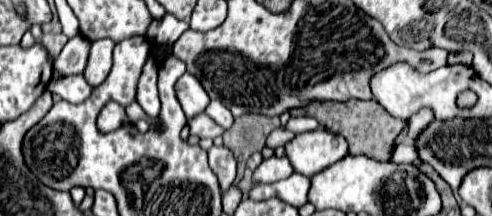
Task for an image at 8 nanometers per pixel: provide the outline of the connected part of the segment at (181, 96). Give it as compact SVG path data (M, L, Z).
M184 74L180 76L180 80L176 82L176 96L182 104L182 110L186 114L186 118L194 118L198 114L202 114L210 102L206 90L200 86L200 82L192 76L192 74Z

